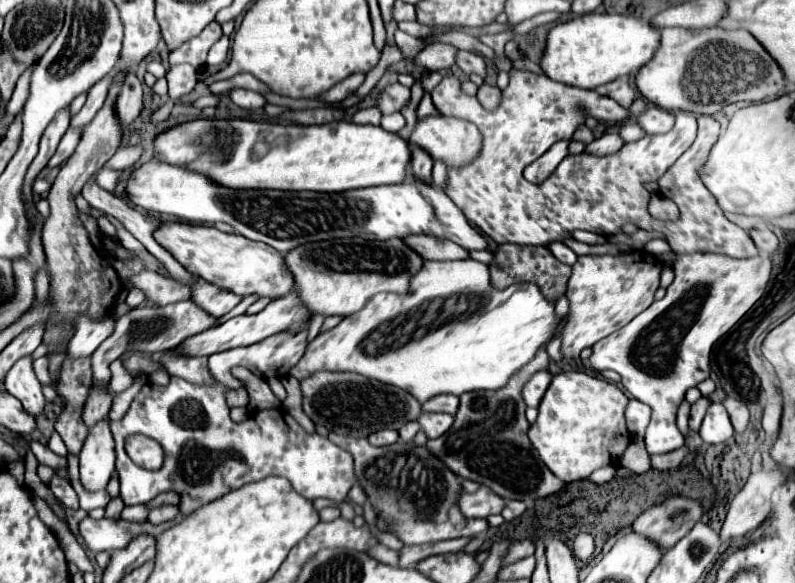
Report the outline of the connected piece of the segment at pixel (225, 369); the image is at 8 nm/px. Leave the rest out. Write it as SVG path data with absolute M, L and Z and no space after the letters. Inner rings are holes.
M305 331L297 335L279 333L249 347L213 353L209 357L213 377L211 385L195 385L181 377L171 377L167 387L147 383L133 399L125 419L111 423L111 433L115 437L115 469L121 479L123 503L141 505L155 499L155 495L175 491L195 503L195 509L179 509L179 513L187 517L201 505L211 503L245 483L261 481L271 475L289 479L293 489L305 499L325 497L341 503L357 483L351 453L331 443L329 437L307 433L283 409L267 409L235 423L225 401L227 391L243 387L243 381L231 375L233 365L245 365L259 377L287 373L303 357L305 347ZM131 433L147 435L163 447L165 461L161 469L151 471L134 464L123 449L125 437Z

